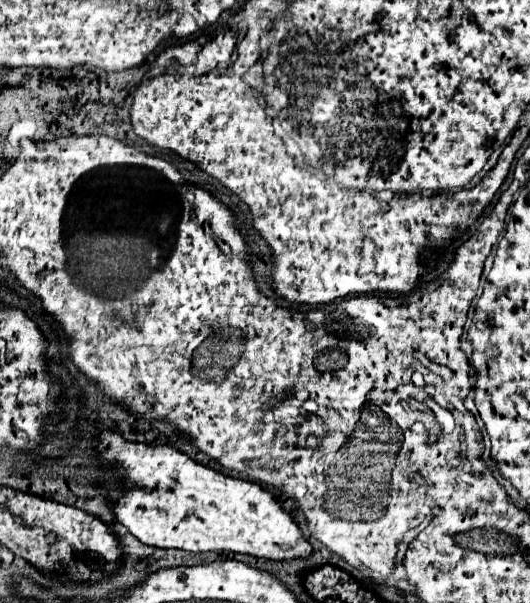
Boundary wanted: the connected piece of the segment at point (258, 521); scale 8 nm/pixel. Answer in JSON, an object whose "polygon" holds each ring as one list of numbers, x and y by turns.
{"polygon":[[107,430,101,432,95,454,103,462,119,462,125,488,111,508,117,520,147,546,185,552,227,550,281,562,309,558,313,552,293,516,255,482,223,476,175,448,127,442]]}

